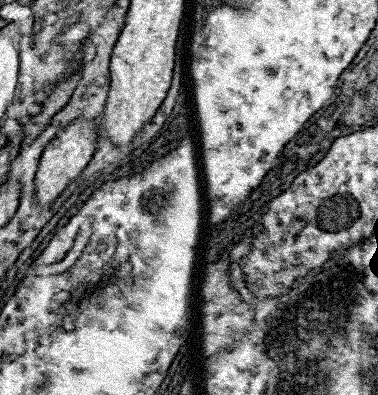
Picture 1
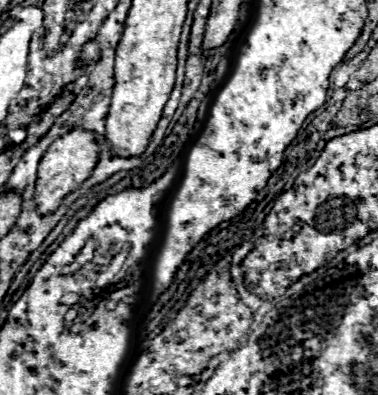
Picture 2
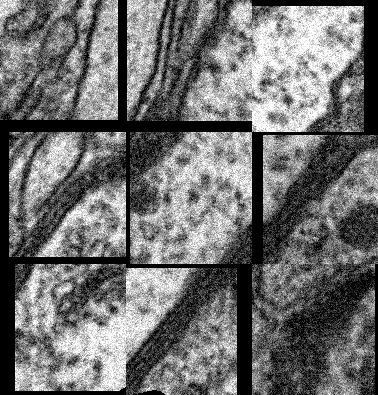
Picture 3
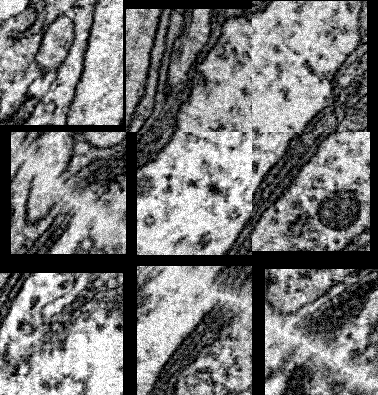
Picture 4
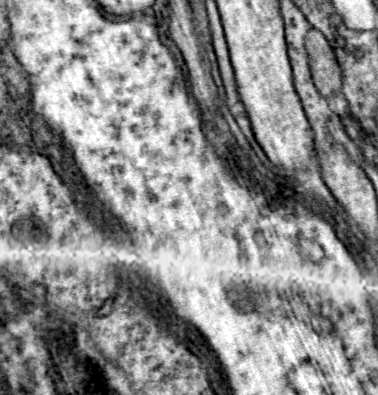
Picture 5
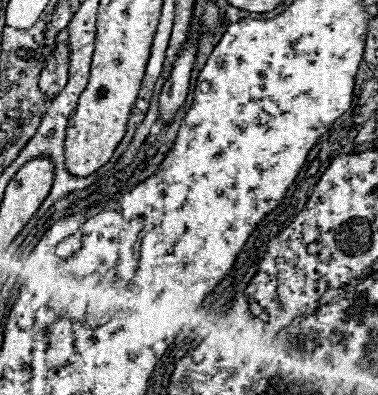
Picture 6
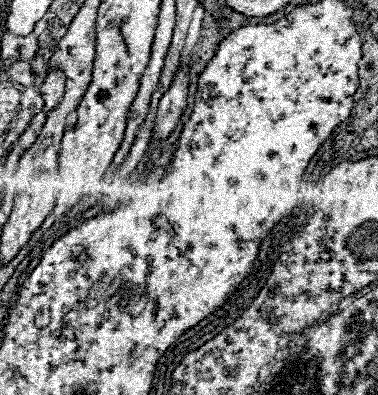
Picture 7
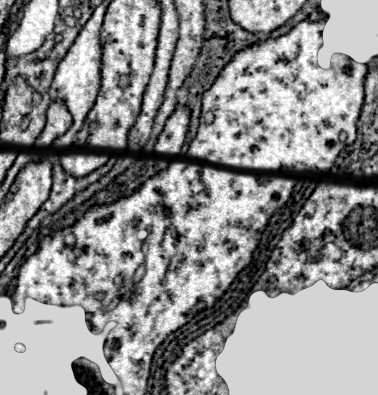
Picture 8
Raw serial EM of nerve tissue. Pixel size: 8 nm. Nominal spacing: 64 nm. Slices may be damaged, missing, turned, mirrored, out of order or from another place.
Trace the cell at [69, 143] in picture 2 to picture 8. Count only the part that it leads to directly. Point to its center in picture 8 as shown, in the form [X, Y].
[33, 187]

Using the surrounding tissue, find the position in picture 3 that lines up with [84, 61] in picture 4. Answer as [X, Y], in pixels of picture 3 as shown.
[85, 61]

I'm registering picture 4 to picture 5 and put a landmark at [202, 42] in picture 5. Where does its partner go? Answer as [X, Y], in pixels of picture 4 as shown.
[177, 45]

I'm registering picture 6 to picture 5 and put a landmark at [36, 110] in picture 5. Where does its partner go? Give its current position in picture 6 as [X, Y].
[344, 107]

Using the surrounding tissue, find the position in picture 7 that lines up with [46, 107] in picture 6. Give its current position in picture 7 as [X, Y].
[47, 109]

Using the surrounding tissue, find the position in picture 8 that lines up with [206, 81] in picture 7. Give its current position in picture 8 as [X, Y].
[211, 96]

